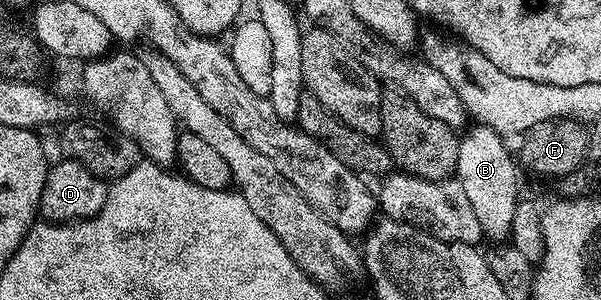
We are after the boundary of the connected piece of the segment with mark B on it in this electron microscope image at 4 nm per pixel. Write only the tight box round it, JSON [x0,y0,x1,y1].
[456,123,520,238]

